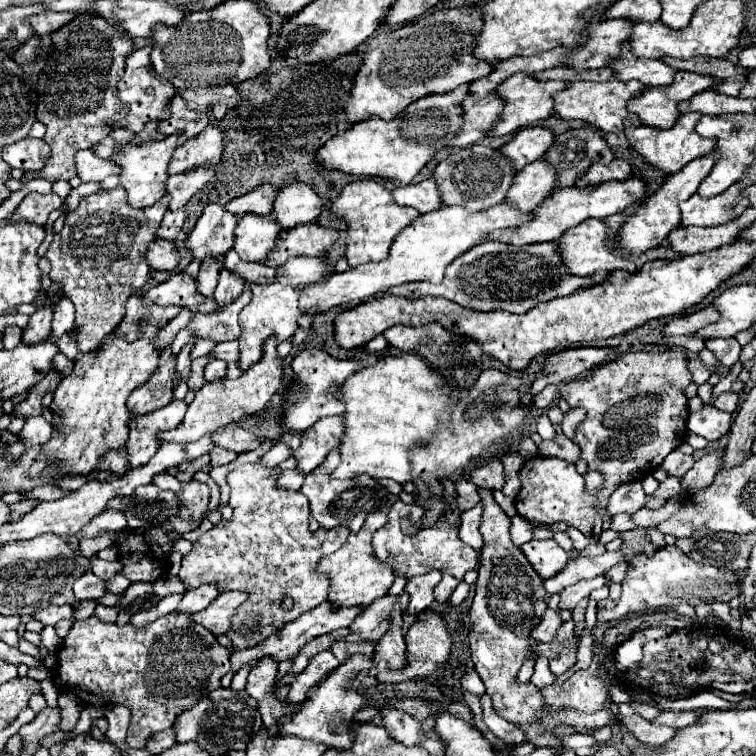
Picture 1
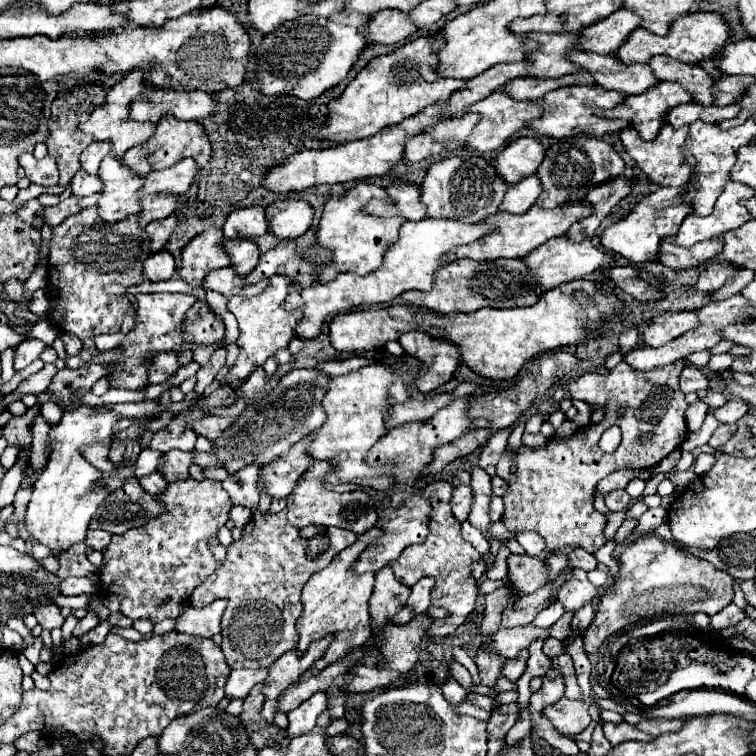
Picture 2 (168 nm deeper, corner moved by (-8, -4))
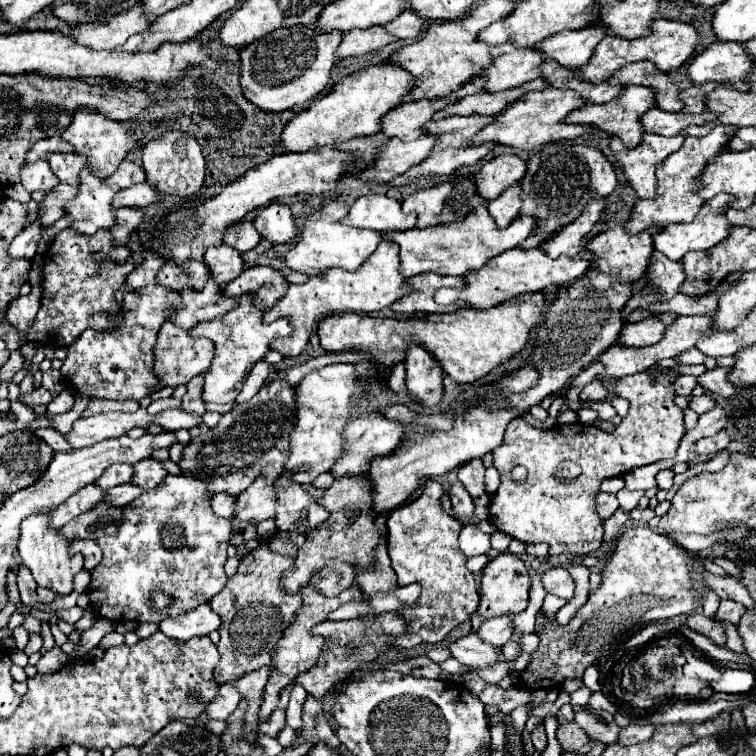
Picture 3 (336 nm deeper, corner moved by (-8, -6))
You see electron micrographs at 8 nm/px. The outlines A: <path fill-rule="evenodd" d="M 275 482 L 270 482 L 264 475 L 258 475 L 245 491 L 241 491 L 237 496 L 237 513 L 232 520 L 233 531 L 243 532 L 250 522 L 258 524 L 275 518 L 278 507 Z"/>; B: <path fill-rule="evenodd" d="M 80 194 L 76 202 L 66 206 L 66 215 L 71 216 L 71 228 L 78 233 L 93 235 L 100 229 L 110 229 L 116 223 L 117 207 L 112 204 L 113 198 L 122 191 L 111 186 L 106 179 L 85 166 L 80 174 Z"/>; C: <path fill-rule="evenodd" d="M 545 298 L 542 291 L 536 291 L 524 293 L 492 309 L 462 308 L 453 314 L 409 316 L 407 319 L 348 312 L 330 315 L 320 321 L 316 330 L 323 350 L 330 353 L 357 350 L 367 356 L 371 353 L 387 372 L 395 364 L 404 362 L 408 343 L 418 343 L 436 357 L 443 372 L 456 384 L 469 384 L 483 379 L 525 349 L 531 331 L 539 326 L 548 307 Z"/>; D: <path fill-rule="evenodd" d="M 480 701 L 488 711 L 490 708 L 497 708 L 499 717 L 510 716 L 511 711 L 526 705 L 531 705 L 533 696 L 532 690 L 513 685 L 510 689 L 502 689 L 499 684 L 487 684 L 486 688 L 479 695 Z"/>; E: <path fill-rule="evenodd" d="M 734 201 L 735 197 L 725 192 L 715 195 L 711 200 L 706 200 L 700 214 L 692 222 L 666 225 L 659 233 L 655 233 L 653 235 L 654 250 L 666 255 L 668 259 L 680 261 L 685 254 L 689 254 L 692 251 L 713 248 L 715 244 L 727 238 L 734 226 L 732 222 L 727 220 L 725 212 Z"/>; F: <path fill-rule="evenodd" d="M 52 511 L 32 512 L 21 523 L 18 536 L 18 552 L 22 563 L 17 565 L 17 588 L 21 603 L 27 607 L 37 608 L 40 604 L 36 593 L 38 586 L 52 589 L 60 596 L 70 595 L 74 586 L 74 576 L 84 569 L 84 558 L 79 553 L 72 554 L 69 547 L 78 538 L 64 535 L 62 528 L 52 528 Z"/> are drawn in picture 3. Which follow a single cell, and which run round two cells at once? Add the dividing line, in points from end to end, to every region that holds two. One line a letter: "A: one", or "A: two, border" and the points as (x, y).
A: one
B: one
C: one
D: one
E: one
F: two, border (21, 564), (30, 571), (37, 586)

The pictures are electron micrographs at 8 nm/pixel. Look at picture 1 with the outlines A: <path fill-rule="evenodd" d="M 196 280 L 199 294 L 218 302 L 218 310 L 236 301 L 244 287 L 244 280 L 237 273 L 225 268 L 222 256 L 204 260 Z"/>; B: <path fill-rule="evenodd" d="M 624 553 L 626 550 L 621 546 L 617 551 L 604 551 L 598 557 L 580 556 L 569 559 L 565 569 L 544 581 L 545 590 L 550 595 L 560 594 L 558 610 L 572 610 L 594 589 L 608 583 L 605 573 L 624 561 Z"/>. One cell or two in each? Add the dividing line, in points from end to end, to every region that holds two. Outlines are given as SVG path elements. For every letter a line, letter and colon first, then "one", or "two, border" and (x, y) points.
A: one
B: two, border (605, 576), (602, 573), (590, 578), (581, 578), (569, 584), (560, 594)

